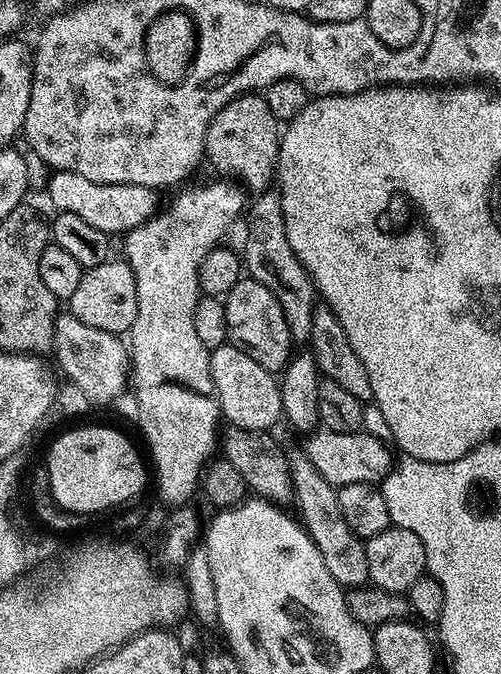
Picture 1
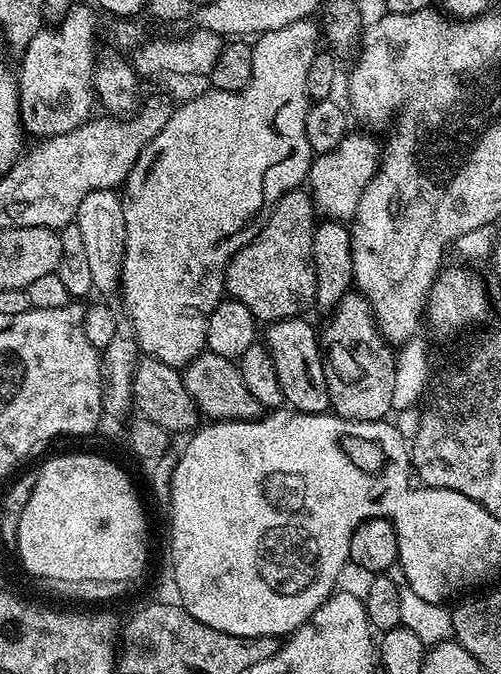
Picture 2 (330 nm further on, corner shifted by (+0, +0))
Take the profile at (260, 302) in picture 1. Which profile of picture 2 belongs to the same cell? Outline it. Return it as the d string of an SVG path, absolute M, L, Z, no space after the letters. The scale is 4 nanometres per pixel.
M307 319L273 320L267 325L268 333L263 333L262 343L267 348L270 358L274 358L274 370L278 374L278 386L282 386L284 404L297 412L315 412L324 414L330 408L330 394L326 390L326 370L324 369L324 354L320 346L317 329L307 324Z

